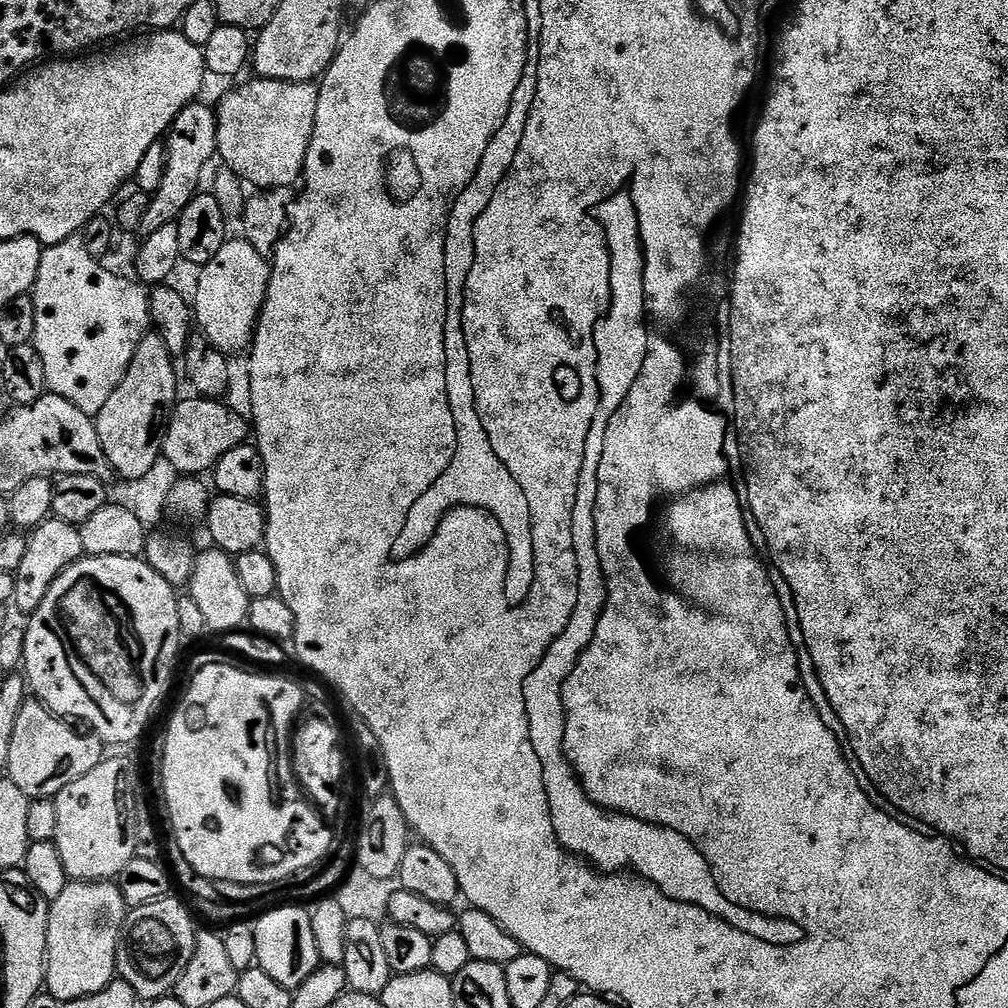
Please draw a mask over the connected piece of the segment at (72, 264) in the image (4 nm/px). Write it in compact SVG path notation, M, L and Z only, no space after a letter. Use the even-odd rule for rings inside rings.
M79 235L66 238L66 242L47 245L40 253L40 265L36 284L32 287L34 302L34 338L38 358L42 358L42 370L46 370L46 389L53 396L74 402L82 414L95 418L110 394L118 390L118 382L126 378L130 358L138 350L138 342L146 334L148 297L145 285L135 279L119 280L99 260L92 260L86 250L86 242Z

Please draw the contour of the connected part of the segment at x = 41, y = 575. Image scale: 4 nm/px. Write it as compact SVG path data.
M55 518L43 520L38 527L31 529L28 536L26 554L22 558L22 566L18 566L14 582L14 594L11 603L23 614L31 614L42 606L42 598L46 598L46 590L54 586L58 574L66 570L74 562L84 559L86 553L82 546L82 534L77 525L62 522Z

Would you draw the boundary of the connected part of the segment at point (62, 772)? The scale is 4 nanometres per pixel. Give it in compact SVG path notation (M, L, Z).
M25 699L24 705L18 710L18 722L14 726L14 738L10 742L10 762L6 773L7 779L12 780L14 786L22 790L22 794L26 794L29 798L54 798L63 788L70 786L70 782L78 782L78 778L90 774L90 770L94 770L94 766L98 766L101 760L105 759L106 745L99 736L95 734L83 736L71 727L75 728L67 719L55 716L39 700Z

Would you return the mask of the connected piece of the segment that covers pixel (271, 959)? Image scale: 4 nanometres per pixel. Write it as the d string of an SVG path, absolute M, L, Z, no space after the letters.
M307 907L305 908L276 908L273 912L268 912L260 921L255 921L256 941L258 950L256 951L256 964L278 986L286 986L289 990L294 990L314 974L314 970L320 967L322 961L318 954L318 946L314 942L314 926Z

